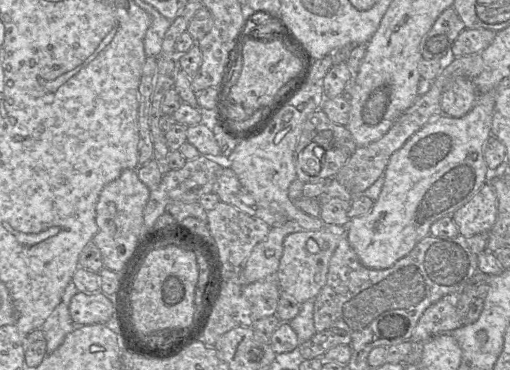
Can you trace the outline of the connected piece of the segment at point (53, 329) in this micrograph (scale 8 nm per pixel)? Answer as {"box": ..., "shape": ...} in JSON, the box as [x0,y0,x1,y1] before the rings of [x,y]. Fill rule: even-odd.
{"box":[40,281,78,354],"shape":[[[73,281],[68,283],[60,303],[40,328],[43,330],[46,339],[47,354],[54,352],[62,344],[66,335],[75,328],[69,313],[69,303],[77,292],[78,290]]]}

